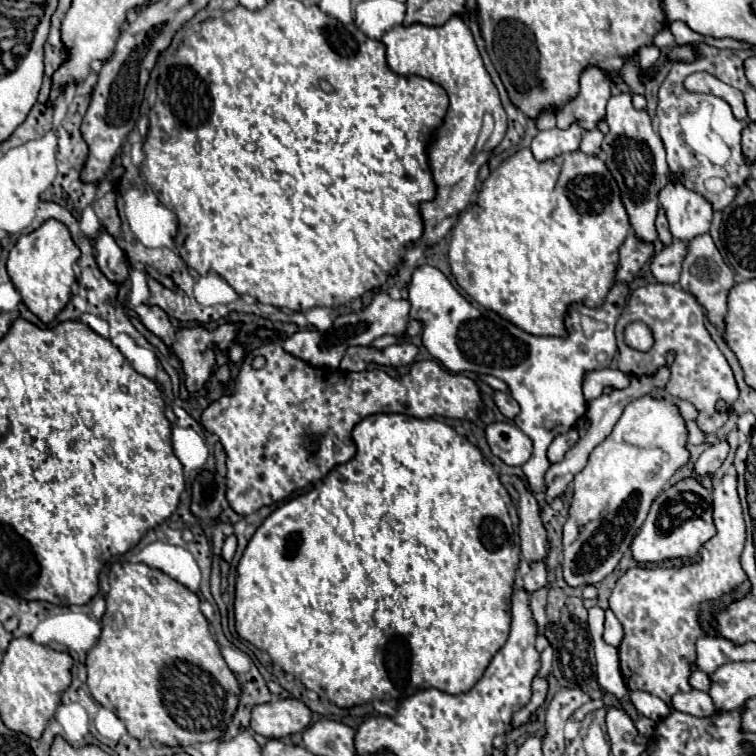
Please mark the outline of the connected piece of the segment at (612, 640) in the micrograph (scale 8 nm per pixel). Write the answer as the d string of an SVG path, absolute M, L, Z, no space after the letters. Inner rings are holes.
M611 608L605 610L605 630L603 630L603 640L611 646L619 646L623 638L623 626L611 612Z

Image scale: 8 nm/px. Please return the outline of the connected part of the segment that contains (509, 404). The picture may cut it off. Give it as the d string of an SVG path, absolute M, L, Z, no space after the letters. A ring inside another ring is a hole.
M495 392L495 404L499 406L499 410L501 410L501 414L503 416L507 416L507 418L515 418L519 412L517 412L517 402L513 400L513 396L511 394L505 394L505 392Z

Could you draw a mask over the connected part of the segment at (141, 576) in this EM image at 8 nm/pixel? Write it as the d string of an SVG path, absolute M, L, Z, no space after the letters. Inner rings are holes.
M115 562L111 566L109 586L107 612L101 620L103 634L87 652L85 662L91 696L101 706L117 712L127 732L137 740L149 738L171 748L219 740L239 706L241 686L227 668L219 644L209 632L209 622L201 614L197 594L161 570L131 562Z

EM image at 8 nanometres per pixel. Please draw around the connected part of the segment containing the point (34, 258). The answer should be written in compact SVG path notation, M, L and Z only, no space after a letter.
M47 220L31 234L19 236L17 244L9 252L7 272L15 288L19 290L23 304L43 322L49 324L67 306L71 298L71 286L75 282L73 264L79 260L79 248L75 246L67 226L59 220Z

